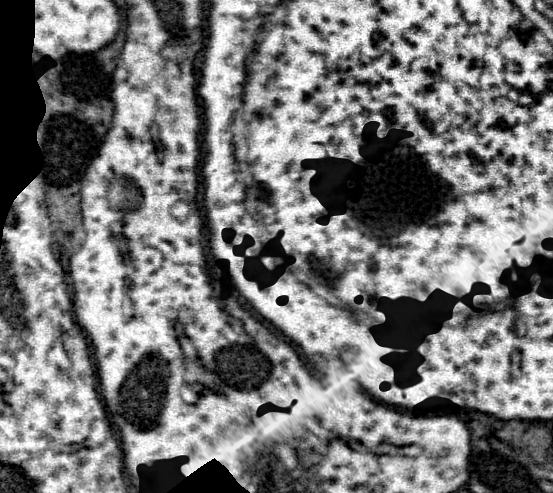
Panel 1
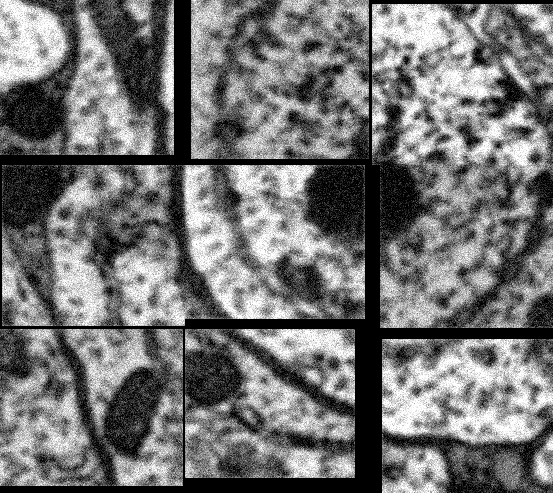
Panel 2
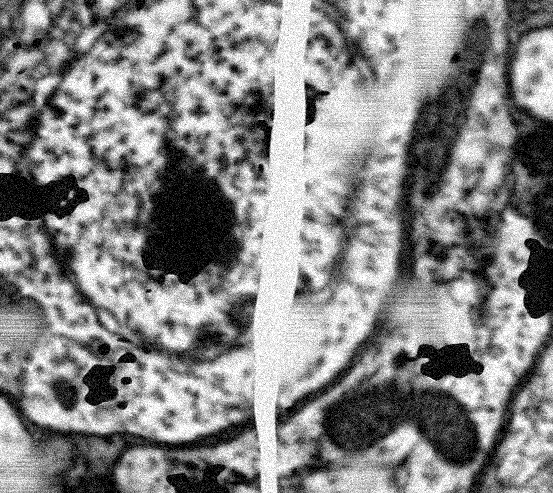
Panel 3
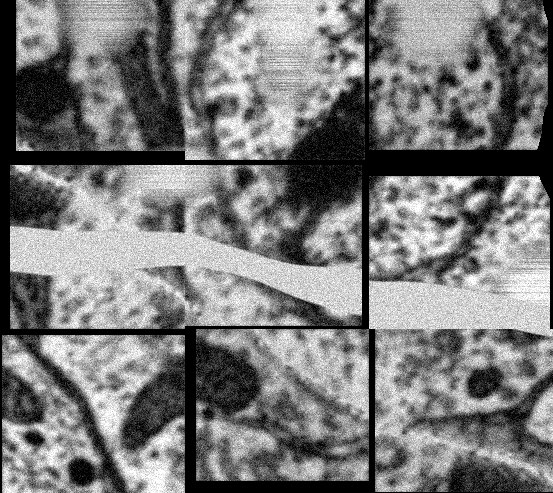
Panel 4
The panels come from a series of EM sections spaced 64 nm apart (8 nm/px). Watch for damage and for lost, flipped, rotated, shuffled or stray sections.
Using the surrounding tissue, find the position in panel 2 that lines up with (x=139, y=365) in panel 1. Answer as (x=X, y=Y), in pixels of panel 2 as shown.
(x=123, y=393)

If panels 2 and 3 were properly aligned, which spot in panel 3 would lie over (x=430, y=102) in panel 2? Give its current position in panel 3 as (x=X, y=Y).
(x=137, y=107)

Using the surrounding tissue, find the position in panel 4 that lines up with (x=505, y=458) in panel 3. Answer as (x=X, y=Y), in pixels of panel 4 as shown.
(x=92, y=465)

